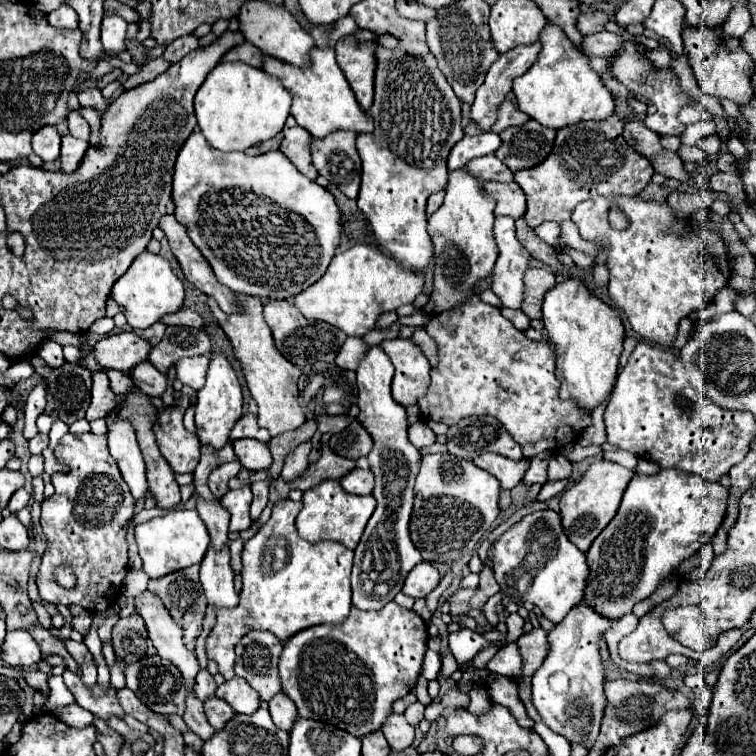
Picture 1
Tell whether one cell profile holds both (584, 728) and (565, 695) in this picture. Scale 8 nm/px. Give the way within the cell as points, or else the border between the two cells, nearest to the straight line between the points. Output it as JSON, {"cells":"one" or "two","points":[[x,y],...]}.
{"cells":"one","points":[[584,724]]}

